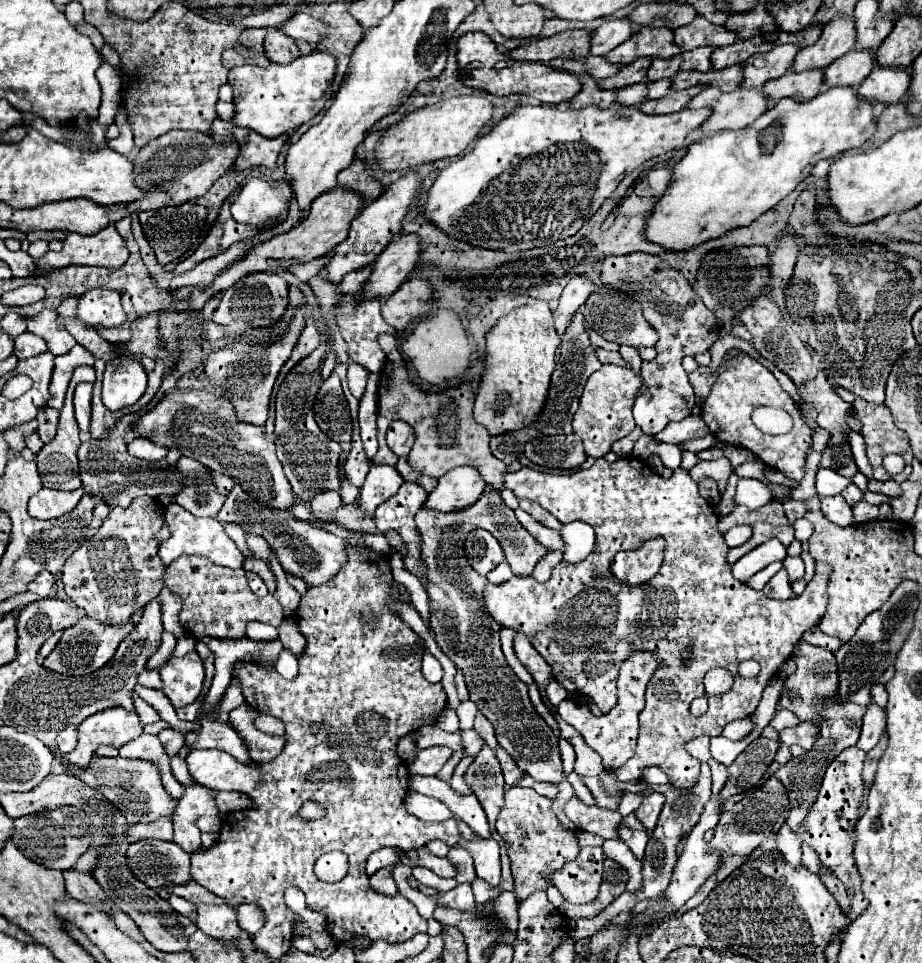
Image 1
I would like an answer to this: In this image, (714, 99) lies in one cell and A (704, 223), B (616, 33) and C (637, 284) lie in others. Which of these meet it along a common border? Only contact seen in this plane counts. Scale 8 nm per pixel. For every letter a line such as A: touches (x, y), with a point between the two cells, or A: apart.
A: touches (738, 129)
B: apart
C: apart

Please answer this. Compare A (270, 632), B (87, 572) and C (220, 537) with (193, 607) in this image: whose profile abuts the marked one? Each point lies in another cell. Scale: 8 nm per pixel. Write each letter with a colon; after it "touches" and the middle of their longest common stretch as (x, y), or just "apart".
A: touches (260, 622)
B: touches (163, 578)
C: touches (206, 558)

